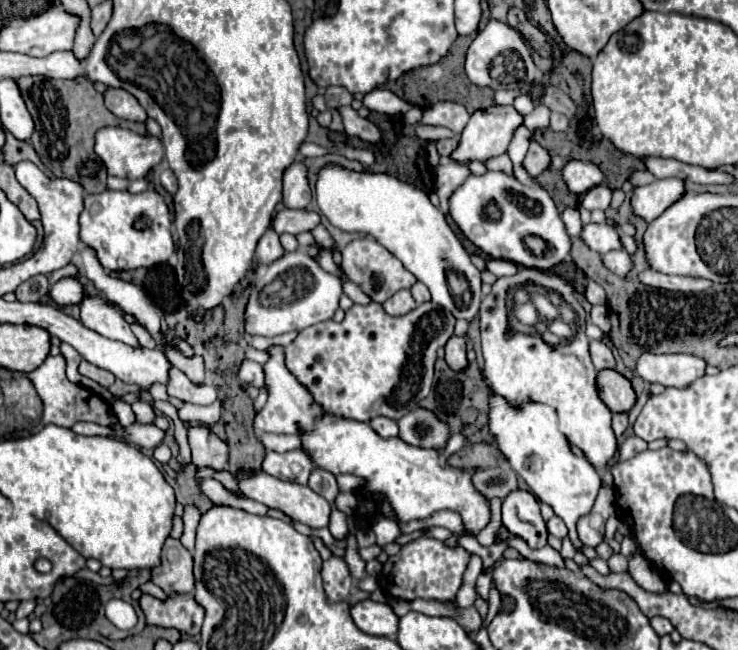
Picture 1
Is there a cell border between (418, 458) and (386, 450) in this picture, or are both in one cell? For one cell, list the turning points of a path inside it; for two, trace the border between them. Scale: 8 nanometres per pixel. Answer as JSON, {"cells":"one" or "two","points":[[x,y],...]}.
{"cells":"one","points":[[402,451]]}

